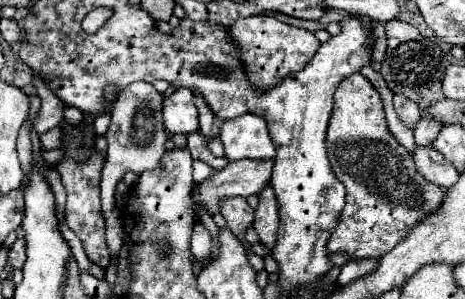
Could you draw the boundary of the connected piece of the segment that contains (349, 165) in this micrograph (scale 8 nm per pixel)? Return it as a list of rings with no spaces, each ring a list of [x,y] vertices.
[[[353,73],[339,83],[325,145],[334,174],[345,177],[347,189],[345,209],[327,243],[331,253],[343,251],[353,259],[377,259],[393,249],[415,223],[425,219],[443,201],[445,191],[429,185],[417,173],[411,155],[391,137],[381,97],[361,73]]]

